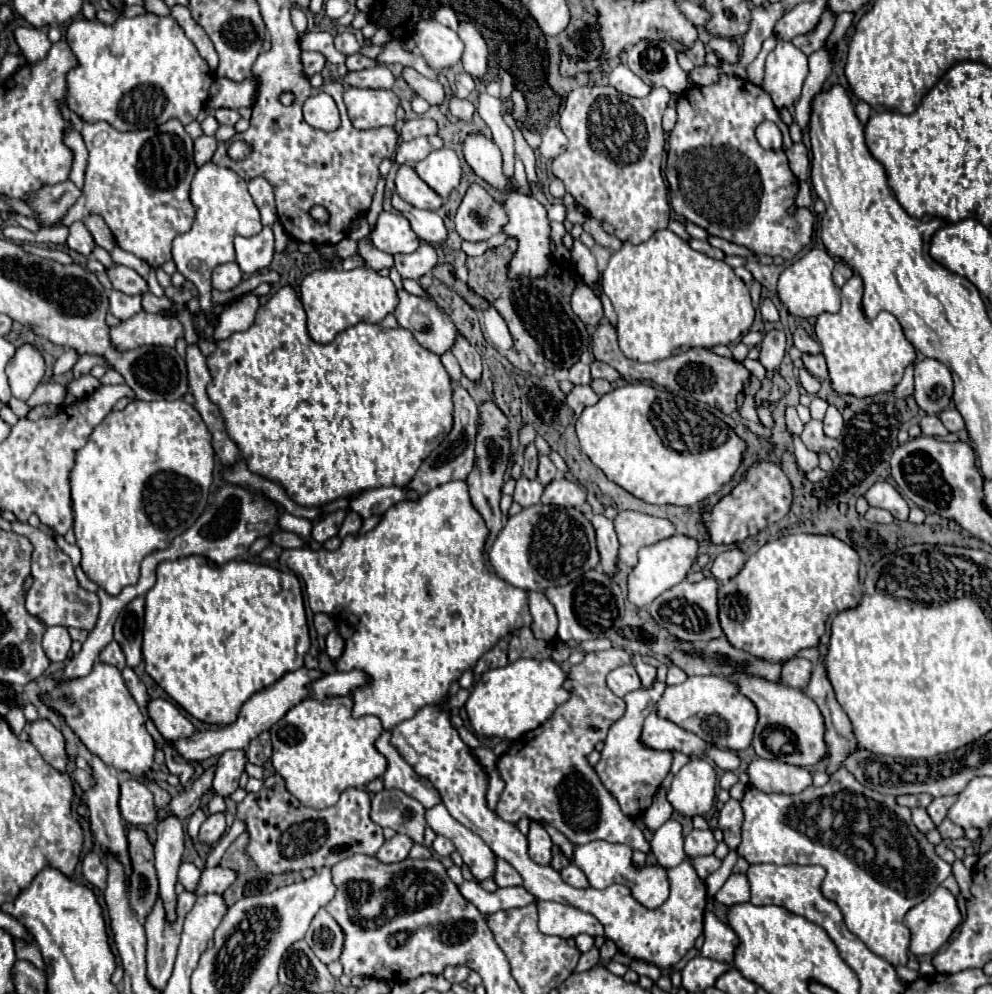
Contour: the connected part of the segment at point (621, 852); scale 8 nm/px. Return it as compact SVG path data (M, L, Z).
M594 840L584 846L574 848L574 864L586 874L588 884L592 888L606 888L610 884L624 884L630 888L632 896L646 908L658 908L668 898L668 874L660 864L650 864L646 868L638 868L632 860L632 848L626 844L610 844L604 840Z

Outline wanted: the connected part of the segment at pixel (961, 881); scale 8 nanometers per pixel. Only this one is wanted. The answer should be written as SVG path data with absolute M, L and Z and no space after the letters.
M956 860L956 862L952 864L952 870L954 870L954 878L956 878L956 882L958 882L960 890L962 890L962 896L964 896L964 898L968 898L968 896L970 896L970 884L972 884L972 876L968 874L966 866L962 864L962 860Z

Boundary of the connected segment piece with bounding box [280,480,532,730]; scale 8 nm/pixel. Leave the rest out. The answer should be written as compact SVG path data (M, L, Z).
M446 482L428 490L418 500L404 500L390 506L374 530L362 536L346 536L336 552L290 548L280 560L306 582L312 612L342 616L354 626L346 650L336 662L338 670L360 668L372 676L372 684L352 694L352 714L378 716L384 730L412 718L428 704L440 704L450 684L466 670L474 668L482 654L492 650L512 628L530 626L526 590L520 590L496 576L482 554L488 528L480 512L472 506L466 482Z

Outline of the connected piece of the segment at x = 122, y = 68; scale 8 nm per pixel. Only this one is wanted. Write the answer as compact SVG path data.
M148 12L136 18L120 18L112 26L80 18L68 26L66 40L80 62L78 68L68 72L68 108L84 122L104 120L120 132L160 126L170 118L178 118L186 126L196 120L208 100L208 88L214 74L192 40L184 34L184 28L172 16L156 16Z

